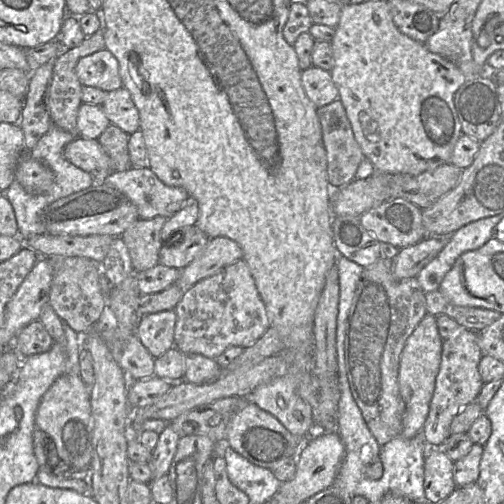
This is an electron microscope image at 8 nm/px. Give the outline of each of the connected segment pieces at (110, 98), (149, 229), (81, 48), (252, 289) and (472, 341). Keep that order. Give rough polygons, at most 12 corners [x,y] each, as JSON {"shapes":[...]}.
{"shapes":[[[126,88],[108,92],[102,108],[128,135],[139,130],[139,112]],[[164,216],[138,219],[120,236],[135,272],[159,263]],[[99,29],[55,60],[48,109],[52,125],[78,137],[79,59],[105,49]],[[242,259],[185,290],[174,347],[216,359],[270,327]],[[459,327],[443,340],[422,429],[430,448],[480,393],[478,333]]]}

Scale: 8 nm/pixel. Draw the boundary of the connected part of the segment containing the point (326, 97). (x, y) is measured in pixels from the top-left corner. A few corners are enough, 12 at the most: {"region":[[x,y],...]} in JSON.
{"region":[[328,71],[301,72],[307,97],[317,108],[338,99]]}

